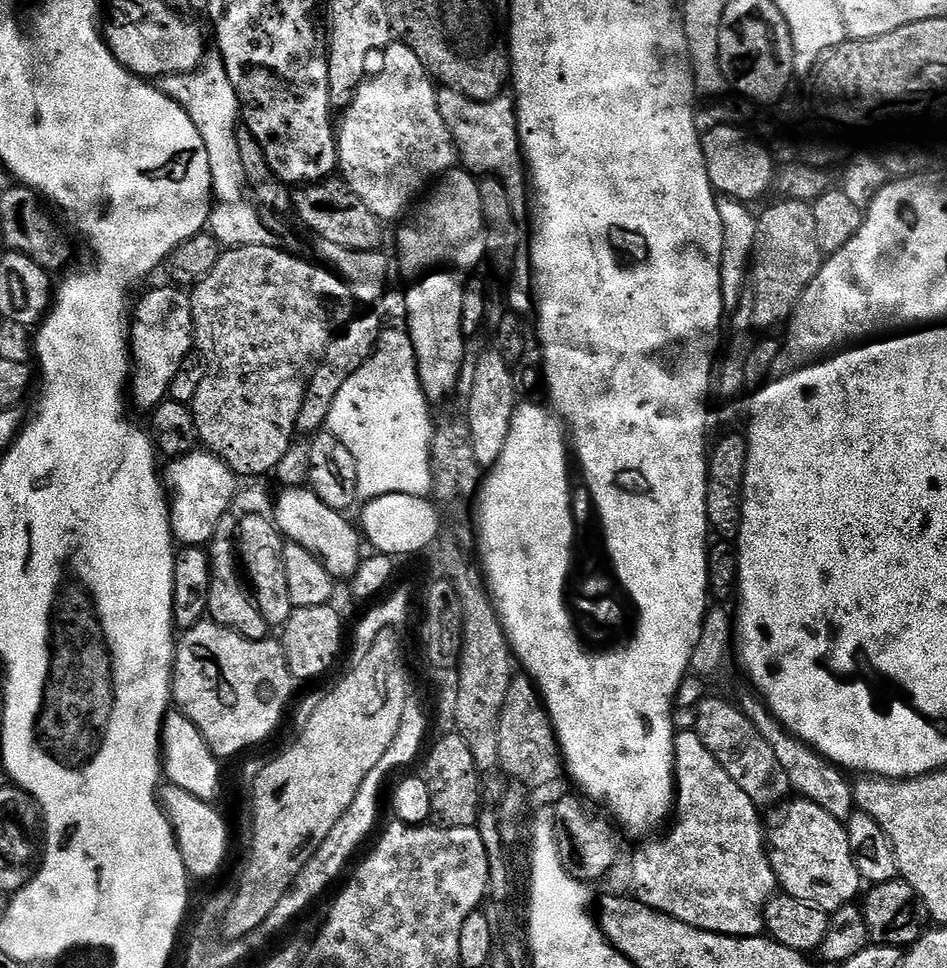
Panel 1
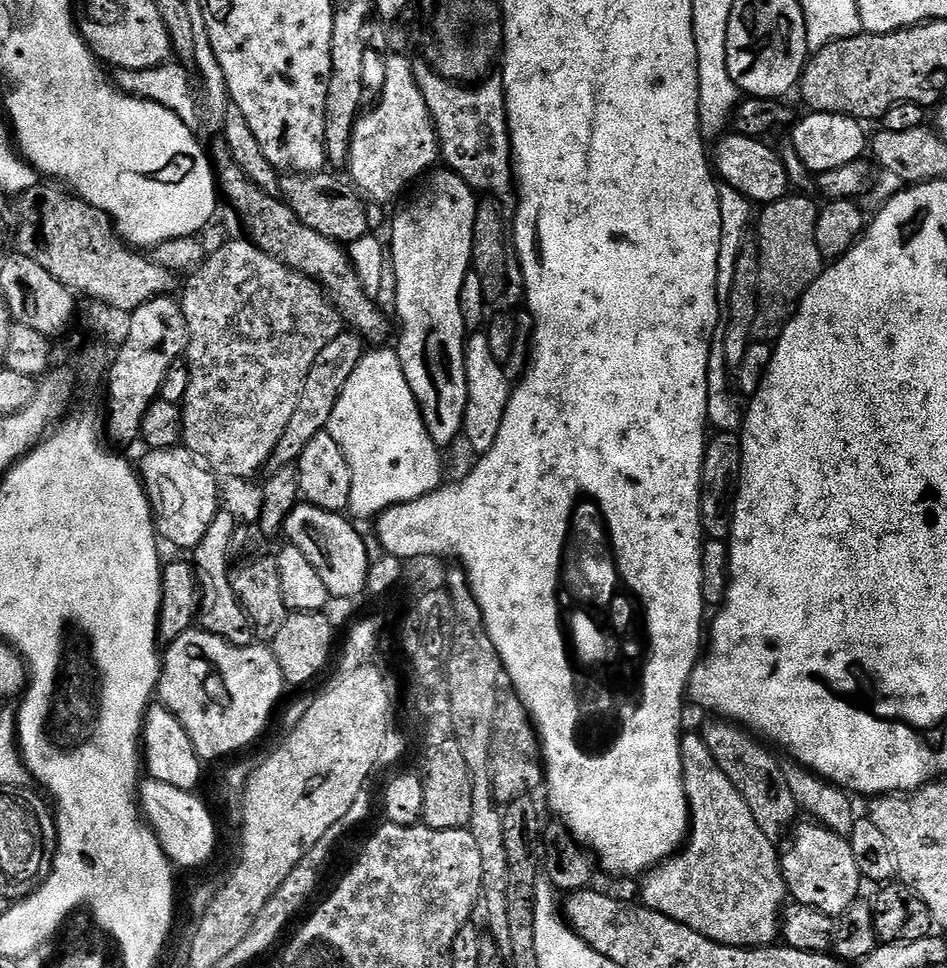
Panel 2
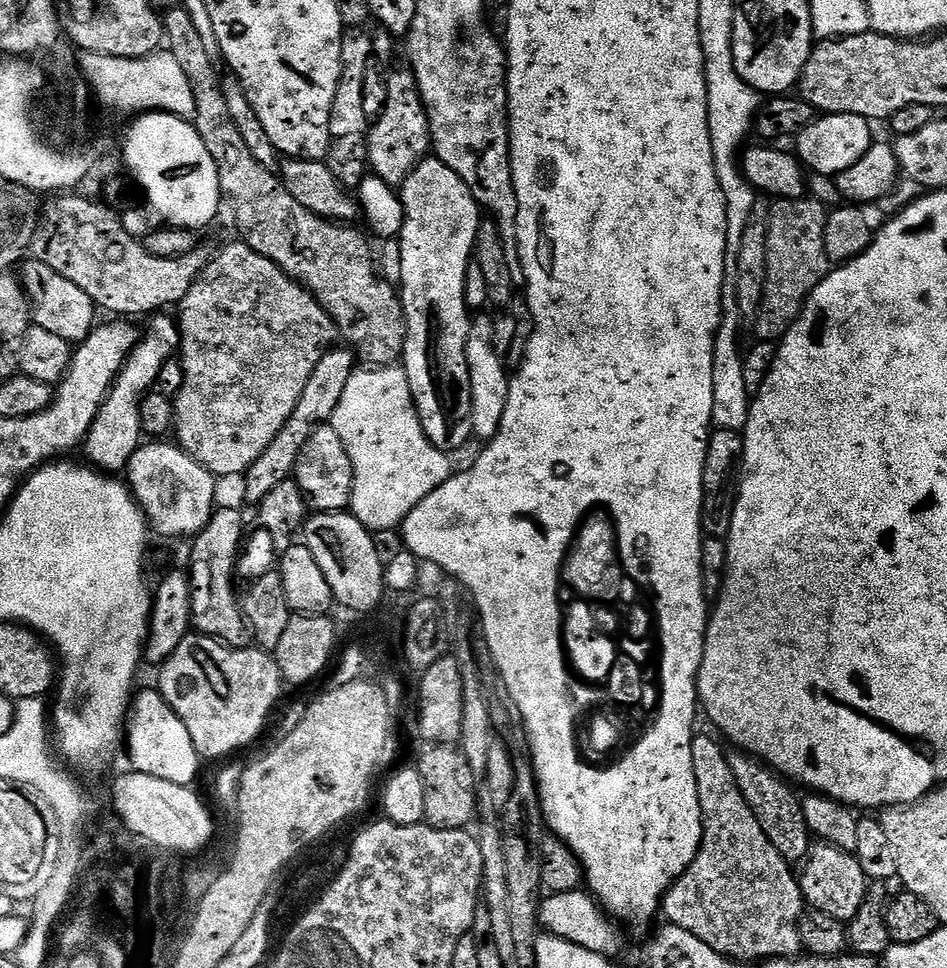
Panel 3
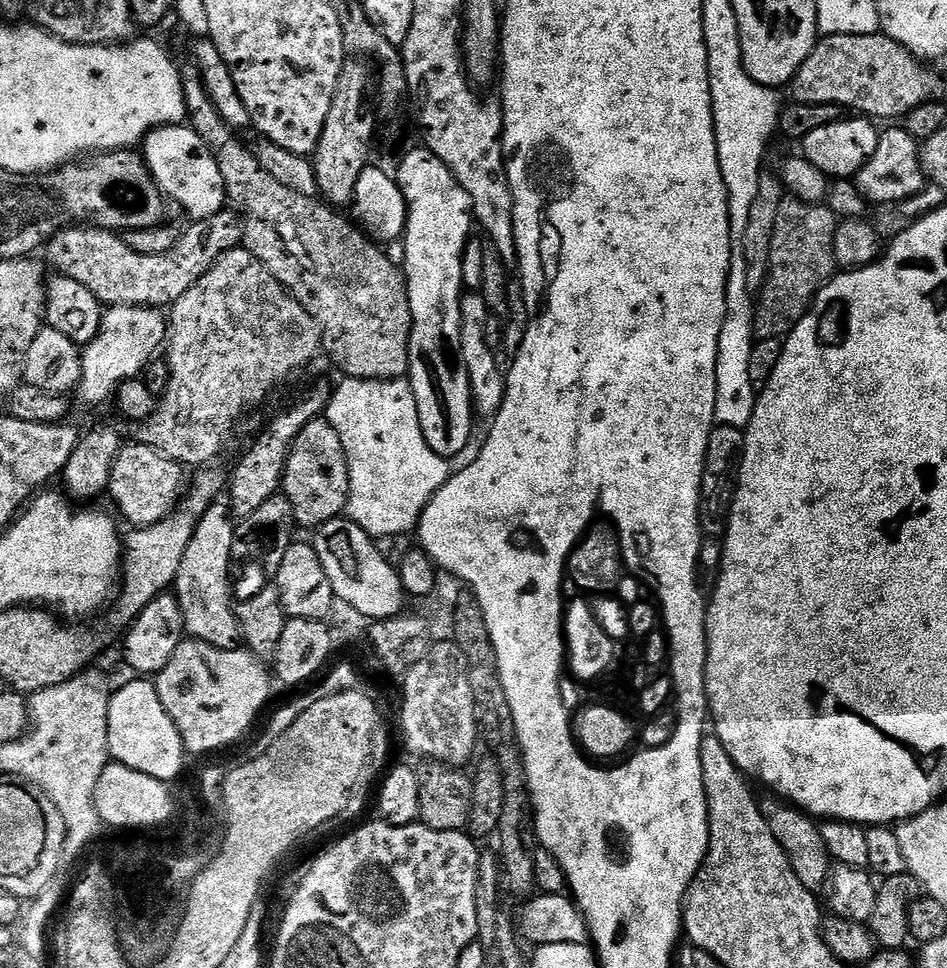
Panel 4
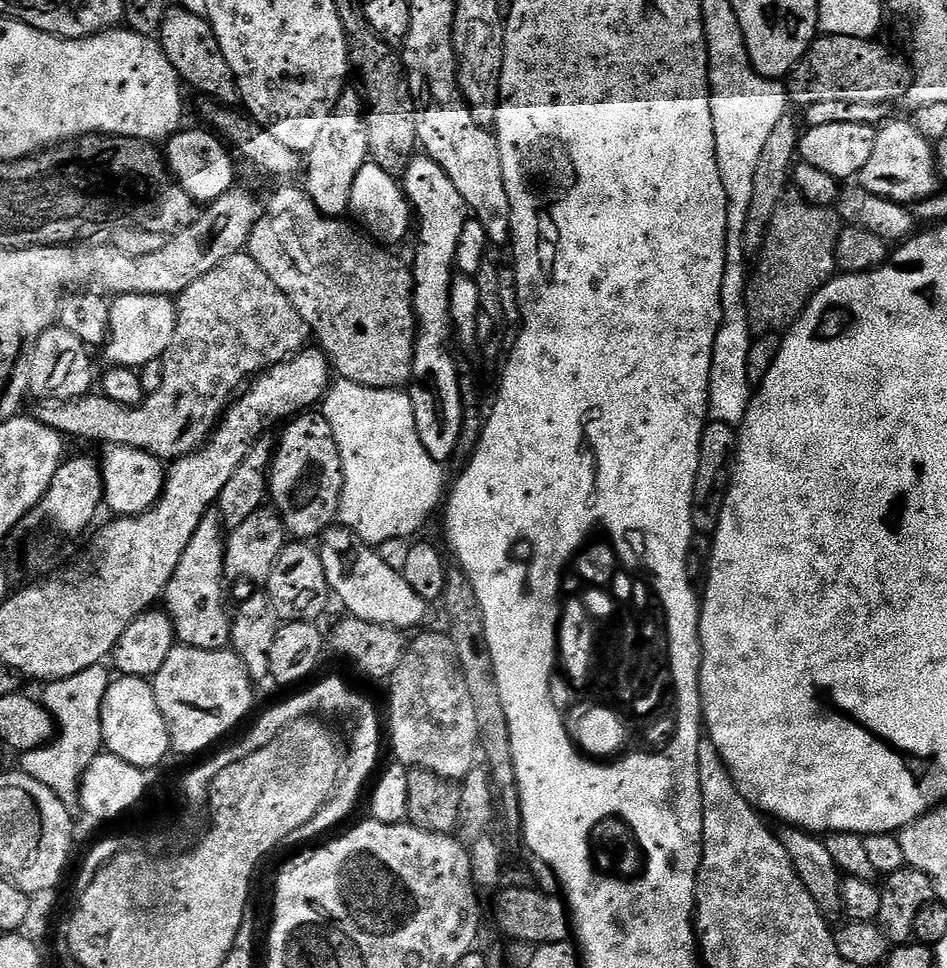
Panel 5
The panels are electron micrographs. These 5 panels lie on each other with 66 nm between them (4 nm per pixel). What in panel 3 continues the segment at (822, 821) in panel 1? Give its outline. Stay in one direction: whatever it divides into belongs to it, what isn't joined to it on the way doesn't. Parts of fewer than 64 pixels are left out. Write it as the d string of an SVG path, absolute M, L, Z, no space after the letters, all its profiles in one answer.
M823 842L817 843L798 872L804 903L809 909L847 922L862 910L870 895L870 881L851 852L843 852Z

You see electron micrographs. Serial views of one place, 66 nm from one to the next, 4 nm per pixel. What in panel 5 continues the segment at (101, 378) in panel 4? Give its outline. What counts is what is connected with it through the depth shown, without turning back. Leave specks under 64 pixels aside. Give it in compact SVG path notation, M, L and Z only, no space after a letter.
M116 296L108 305L108 317L108 338L102 348L107 363L118 368L139 370L161 359L170 346L176 325L176 300L170 296Z

